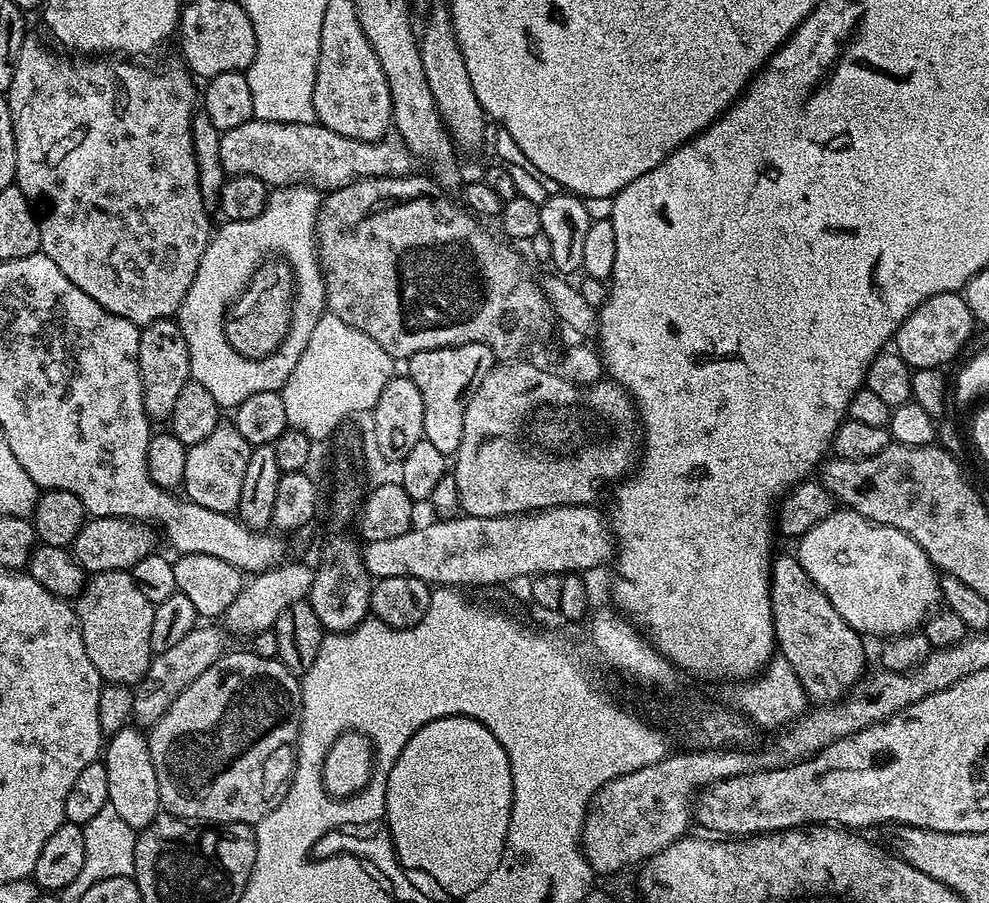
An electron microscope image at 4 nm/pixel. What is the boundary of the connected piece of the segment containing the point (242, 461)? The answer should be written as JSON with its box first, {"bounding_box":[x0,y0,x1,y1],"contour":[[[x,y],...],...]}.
{"bounding_box":[182,422,253,512],"contour":[[[221,422],[202,442],[191,445],[186,454],[186,474],[182,492],[191,503],[215,512],[228,512],[240,503],[242,478],[246,478],[246,462],[250,462],[253,445],[238,434],[235,423]]]}

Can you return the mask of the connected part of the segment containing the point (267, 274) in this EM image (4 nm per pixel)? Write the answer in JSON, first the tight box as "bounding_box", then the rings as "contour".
{"bounding_box":[222,255,296,363],"contour":[[[267,255],[253,272],[244,291],[226,306],[226,313],[222,318],[222,334],[226,337],[224,343],[250,362],[264,363],[264,360],[277,357],[292,335],[296,321],[296,315],[292,313],[293,299],[294,275],[291,265],[279,255]]]}

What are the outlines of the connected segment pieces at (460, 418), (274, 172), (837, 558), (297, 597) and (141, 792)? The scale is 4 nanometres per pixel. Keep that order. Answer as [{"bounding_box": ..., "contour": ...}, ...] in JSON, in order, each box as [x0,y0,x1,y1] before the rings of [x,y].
[{"bounding_box":[407,344,494,457],"contour":[[[463,344],[453,348],[435,348],[408,357],[407,375],[412,377],[414,386],[422,390],[424,407],[424,439],[429,440],[442,454],[451,457],[462,442],[464,415],[466,406],[472,397],[472,391],[486,378],[494,366],[494,357],[490,349],[481,344]]]},{"bounding_box":[220,119,414,194],"contour":[[[251,119],[220,133],[222,166],[228,176],[253,176],[273,189],[307,184],[327,194],[356,180],[375,176],[406,176],[413,171],[414,157],[403,140],[385,138],[362,142],[346,138],[323,124],[283,124]]]},{"bounding_box":[794,510,941,637],"contour":[[[834,510],[810,526],[797,544],[794,555],[802,570],[830,598],[830,606],[844,621],[865,637],[915,632],[941,599],[940,576],[930,557],[914,538],[889,524],[873,524],[857,512]]]},{"bounding_box":[226,562,315,638],"contour":[[[287,562],[269,568],[266,572],[253,575],[245,583],[244,589],[238,594],[238,598],[234,598],[234,602],[230,602],[226,613],[227,631],[233,637],[236,635],[250,638],[267,628],[275,629],[278,614],[282,614],[282,610],[286,610],[298,601],[305,599],[312,589],[315,577],[313,565],[287,564]]]},{"bounding_box":[102,726,162,830],"contour":[[[136,726],[118,730],[107,737],[102,762],[106,766],[109,805],[125,820],[126,826],[137,830],[150,826],[150,822],[161,815],[162,805],[158,794],[158,774],[154,774],[147,735]]]}]

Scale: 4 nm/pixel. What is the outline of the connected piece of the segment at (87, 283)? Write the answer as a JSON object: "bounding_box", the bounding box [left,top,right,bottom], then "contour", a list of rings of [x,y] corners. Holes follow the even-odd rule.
{"bounding_box":[6,34,210,326],"contour":[[[32,34],[25,35],[22,46],[18,50],[18,58],[14,66],[14,78],[10,82],[6,93],[8,101],[8,109],[12,115],[12,129],[14,130],[14,142],[16,143],[16,178],[15,187],[22,190],[22,194],[26,194],[29,204],[32,205],[40,222],[40,251],[46,253],[50,258],[50,262],[54,262],[54,266],[58,266],[58,270],[62,270],[62,274],[66,274],[66,278],[70,278],[70,282],[74,282],[74,286],[78,286],[78,290],[82,290],[82,294],[90,294],[90,298],[94,298],[94,302],[98,302],[98,306],[102,306],[106,310],[110,310],[110,314],[118,314],[122,318],[126,318],[130,322],[134,322],[137,326],[143,326],[150,322],[158,322],[159,320],[167,320],[175,317],[180,311],[180,303],[182,298],[186,298],[186,290],[190,290],[190,282],[194,282],[194,274],[198,270],[198,262],[202,262],[202,254],[206,250],[210,239],[210,227],[208,228],[209,209],[205,208],[202,202],[202,190],[198,182],[198,166],[196,165],[196,147],[192,141],[192,114],[198,108],[198,84],[195,79],[183,67],[168,68],[161,76],[156,76],[151,80],[146,73],[140,68],[135,68],[135,63],[121,62],[116,58],[80,58],[77,64],[71,64],[68,60],[63,60],[60,56],[55,56],[52,52],[40,48],[38,41],[32,37]],[[152,84],[149,92],[140,92],[137,96],[128,96],[131,88],[148,88]]]}

